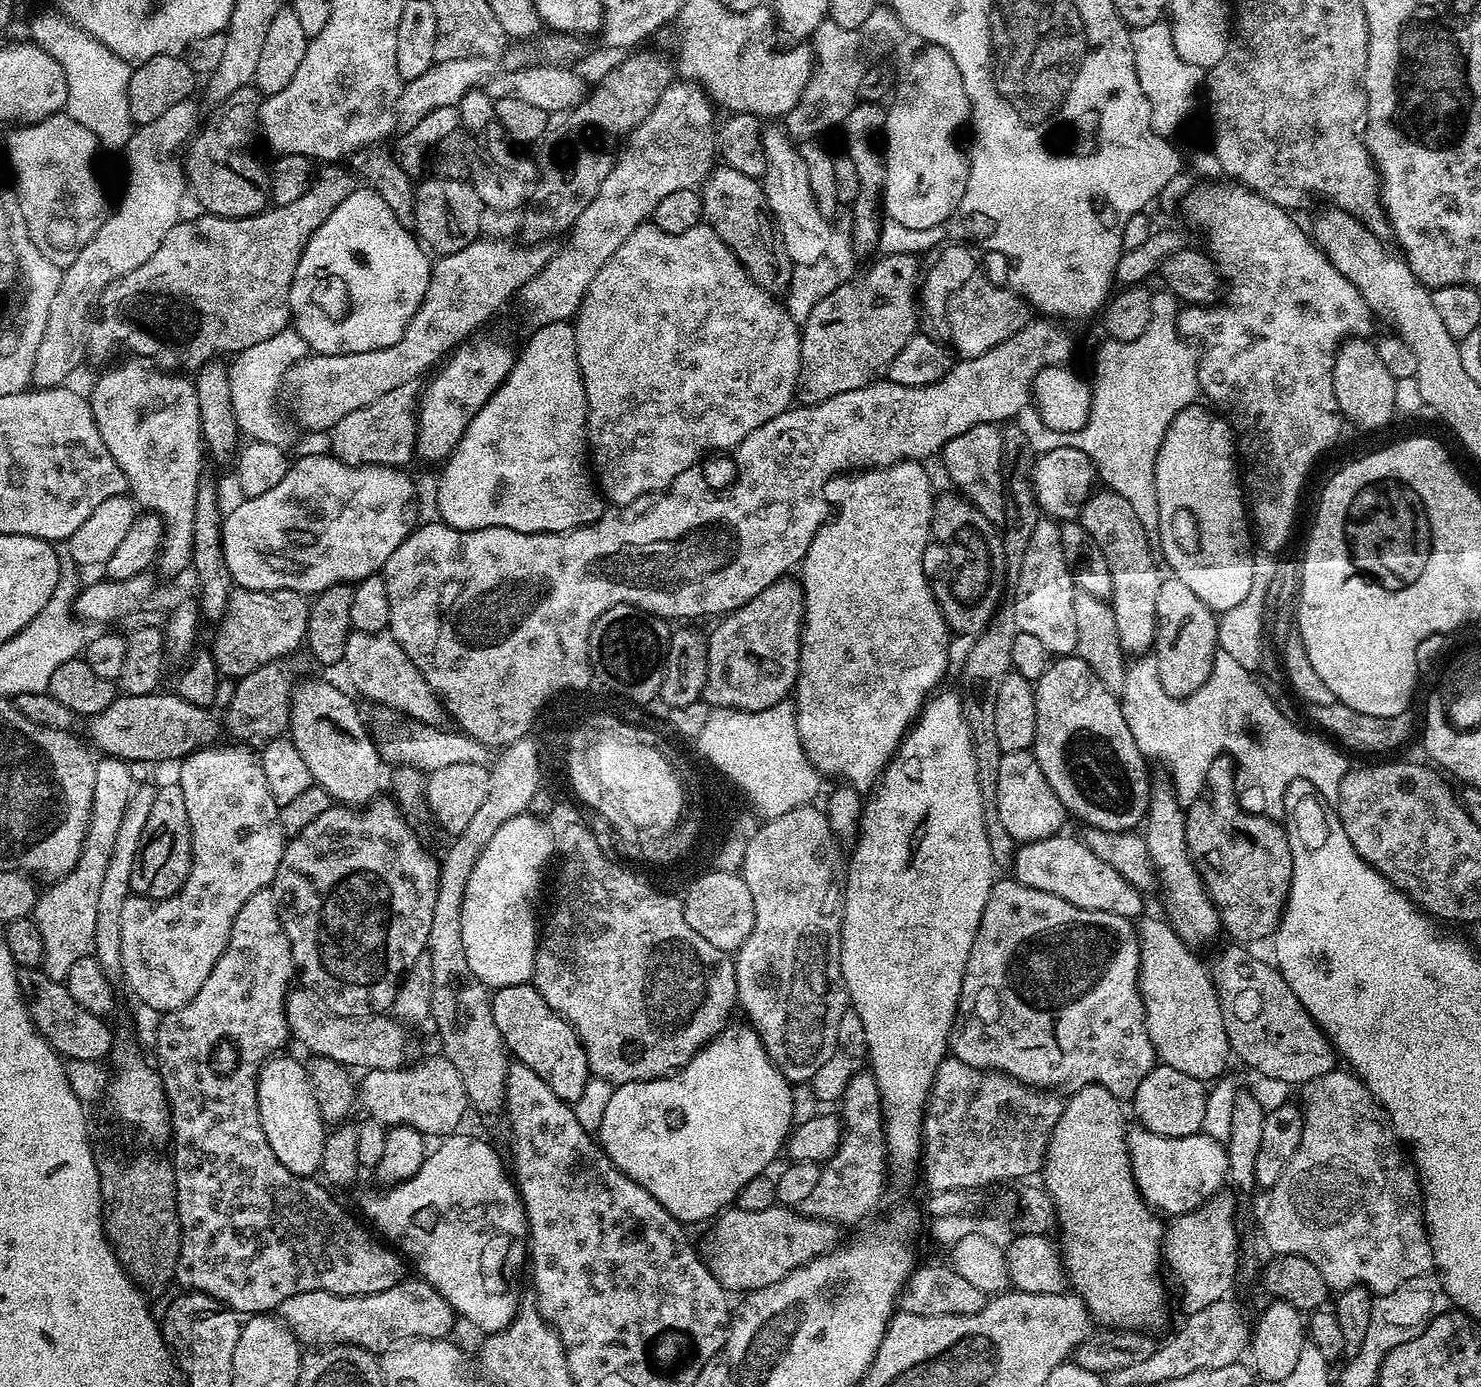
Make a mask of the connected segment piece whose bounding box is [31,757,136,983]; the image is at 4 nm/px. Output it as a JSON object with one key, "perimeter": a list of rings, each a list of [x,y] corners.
{"perimeter":[[[103,757],[96,763],[94,796],[91,798],[90,818],[83,836],[82,850],[73,871],[55,881],[45,893],[37,897],[31,919],[38,928],[43,944],[41,969],[48,978],[63,983],[74,962],[91,955],[94,950],[95,913],[98,907],[99,891],[103,885],[107,863],[114,850],[118,829],[122,824],[130,794],[136,780],[130,772],[131,765],[116,757]]]}

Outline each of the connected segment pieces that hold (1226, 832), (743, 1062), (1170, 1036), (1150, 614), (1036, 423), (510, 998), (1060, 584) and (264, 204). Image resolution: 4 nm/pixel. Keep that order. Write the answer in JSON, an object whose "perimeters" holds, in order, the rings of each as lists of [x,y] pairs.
{"perimeters":[[[[1222,755],[1217,756],[1212,769],[1208,772],[1208,778],[1206,781],[1207,791],[1210,793],[1212,791],[1212,801],[1209,804],[1206,802],[1200,802],[1196,806],[1187,806],[1186,808],[1186,818],[1185,818],[1185,834],[1186,838],[1190,842],[1196,842],[1196,840],[1201,840],[1204,844],[1193,843],[1191,845],[1191,857],[1193,863],[1199,869],[1199,875],[1203,877],[1204,888],[1208,892],[1209,898],[1212,899],[1216,908],[1219,909],[1220,922],[1223,931],[1233,936],[1233,941],[1236,942],[1248,942],[1244,940],[1264,940],[1273,935],[1276,931],[1276,927],[1280,924],[1280,916],[1284,912],[1284,903],[1288,900],[1288,891],[1292,885],[1292,851],[1290,850],[1290,842],[1288,841],[1288,834],[1284,831],[1284,825],[1279,819],[1274,820],[1271,815],[1264,818],[1255,819],[1251,816],[1243,815],[1239,809],[1236,800],[1236,764],[1234,763],[1231,756]]],[[[733,1023],[713,1038],[698,1055],[693,1058],[685,1068],[662,1080],[643,1080],[642,1082],[630,1082],[613,1087],[610,1094],[610,1103],[606,1105],[606,1114],[602,1118],[602,1126],[598,1133],[598,1143],[604,1149],[604,1153],[612,1159],[612,1165],[625,1172],[630,1179],[638,1182],[647,1192],[659,1202],[675,1220],[691,1226],[699,1220],[711,1221],[720,1215],[735,1201],[736,1196],[750,1182],[750,1178],[761,1175],[764,1168],[776,1155],[781,1155],[785,1147],[790,1129],[793,1127],[792,1106],[794,1089],[790,1081],[784,1077],[774,1066],[774,1062],[766,1054],[764,1043],[760,1041],[760,1035],[756,1029],[747,1023]]],[[[1141,919],[1138,924],[1138,983],[1150,1042],[1159,1063],[1174,1066],[1174,1070],[1182,1070],[1182,1074],[1190,1074],[1190,1078],[1215,1081],[1230,1061],[1230,1049],[1209,969],[1167,919],[1148,919]]],[[[1111,490],[1101,491],[1093,491],[1082,504],[1078,523],[1093,536],[1102,554],[1106,554],[1106,566],[1110,566],[1112,579],[1110,603],[1114,622],[1118,622],[1118,642],[1129,657],[1140,658],[1156,642],[1156,607],[1162,568],[1157,557],[1152,557],[1154,548],[1152,544],[1152,548],[1148,545],[1150,536],[1138,522],[1133,507],[1120,494]]],[[[1153,311],[1150,326],[1146,326],[1146,334],[1138,338],[1138,348],[1146,350],[1144,356],[1138,356],[1134,364],[1124,364],[1124,368],[1138,368],[1144,374],[1114,378],[1114,372],[1122,372],[1120,352],[1114,346],[1114,364],[1104,366],[1100,370],[1106,372],[1106,378],[1098,378],[1098,382],[1090,382],[1092,405],[1090,414],[1083,428],[1076,432],[1050,430],[1041,420],[1040,412],[1033,405],[1028,405],[1014,418],[1014,423],[1029,439],[1033,453],[1041,454],[1062,447],[1076,447],[1089,456],[1092,467],[1099,479],[1112,480],[1112,476],[1120,476],[1120,472],[1140,472],[1140,468],[1155,468],[1155,462],[1148,456],[1158,458],[1167,428],[1179,412],[1197,403],[1200,395],[1198,382],[1198,352],[1185,337],[1178,334],[1178,316],[1173,312]]],[[[529,982],[497,988],[491,993],[491,998],[494,1026],[498,1026],[509,1053],[519,1063],[530,1066],[530,1070],[534,1070],[534,1074],[538,1074],[558,1098],[569,1102],[582,1098],[582,1090],[586,1090],[590,1078],[586,1050],[576,1037],[576,1031],[546,1006],[546,998],[538,994],[536,987]]],[[[1042,518],[1038,526],[1034,526],[1034,535],[1026,545],[1026,555],[1022,557],[1022,570],[1018,570],[1018,578],[1014,585],[1016,593],[1010,597],[1017,629],[1038,638],[1044,649],[1056,658],[1073,655],[1078,642],[1078,630],[1074,627],[1074,598],[1078,589],[1072,580],[1071,570],[1068,569],[1066,555],[1063,553],[1060,527],[1061,525],[1051,518]]],[[[252,84],[242,86],[242,90],[234,90],[230,98],[211,109],[208,121],[203,121],[202,127],[195,133],[194,139],[187,145],[188,164],[186,160],[186,180],[190,185],[190,192],[196,195],[205,213],[226,218],[246,218],[256,216],[265,211],[270,204],[270,172],[254,153],[248,149],[248,144],[261,139],[260,105],[262,93]]]]}

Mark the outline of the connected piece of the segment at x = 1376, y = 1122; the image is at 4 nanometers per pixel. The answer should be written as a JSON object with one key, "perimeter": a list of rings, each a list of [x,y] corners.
{"perimeter":[[[1348,1070],[1322,1074],[1303,1085],[1302,1092],[1304,1092],[1304,1104],[1302,1103],[1304,1125],[1301,1142],[1276,1185],[1267,1193],[1268,1205],[1264,1208],[1264,1240],[1268,1243],[1269,1250],[1272,1254],[1301,1256],[1306,1258],[1306,1262],[1314,1262],[1318,1274],[1322,1274],[1322,1278],[1332,1290],[1361,1287],[1373,1294],[1383,1294],[1398,1290],[1398,1286],[1402,1286],[1402,1282],[1410,1282],[1410,1278],[1429,1275],[1434,1268],[1432,1242],[1428,1238],[1428,1228],[1424,1225],[1424,1198],[1420,1195],[1420,1180],[1416,1176],[1416,1168],[1409,1153],[1402,1147],[1400,1137],[1396,1135],[1388,1120],[1384,1105],[1379,1104],[1370,1094],[1368,1087]]]}

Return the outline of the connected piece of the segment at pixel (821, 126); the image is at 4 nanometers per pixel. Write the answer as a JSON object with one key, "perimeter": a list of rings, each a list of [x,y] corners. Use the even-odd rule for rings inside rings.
{"perimeter":[[[878,4],[870,13],[859,31],[842,28],[829,16],[819,23],[810,37],[810,46],[816,61],[810,82],[803,91],[802,98],[794,110],[783,117],[782,124],[785,133],[796,142],[813,139],[820,132],[834,126],[843,125],[850,114],[850,110],[858,103],[858,86],[865,71],[864,46],[874,50],[890,48],[902,43],[908,38],[908,31],[904,23],[898,18],[891,5]]]}

